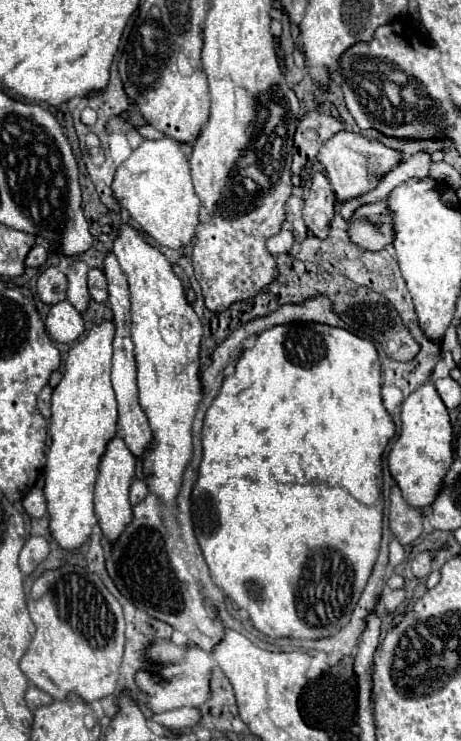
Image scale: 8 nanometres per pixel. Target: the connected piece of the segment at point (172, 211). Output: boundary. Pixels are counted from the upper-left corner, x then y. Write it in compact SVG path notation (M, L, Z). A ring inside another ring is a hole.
M162 137L158 141L144 141L124 163L120 163L112 189L130 217L160 245L178 249L192 243L200 201L192 187L190 163L176 139Z

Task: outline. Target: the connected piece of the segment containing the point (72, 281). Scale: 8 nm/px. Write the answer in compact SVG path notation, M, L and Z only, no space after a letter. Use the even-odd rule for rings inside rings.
M78 259L70 265L68 271L68 301L82 313L90 301L90 293L86 287L86 275L88 275L90 267Z

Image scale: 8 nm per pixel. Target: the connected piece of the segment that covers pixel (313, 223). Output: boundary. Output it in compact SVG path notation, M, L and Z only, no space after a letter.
M314 173L308 197L302 209L308 235L326 239L330 231L330 221L334 219L334 191L330 181L322 173Z

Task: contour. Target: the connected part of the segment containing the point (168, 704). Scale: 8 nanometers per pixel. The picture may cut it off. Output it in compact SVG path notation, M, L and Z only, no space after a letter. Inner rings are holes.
M158 639L146 649L146 659L162 663L160 675L152 675L146 671L136 673L136 683L144 693L148 693L148 697L150 697L148 707L154 713L172 711L178 707L200 707L208 699L208 695L210 695L210 689L208 689L210 669L216 665L216 661L212 659L210 653L206 653L198 647L176 645L172 641ZM160 679L166 679L166 685L160 685Z

